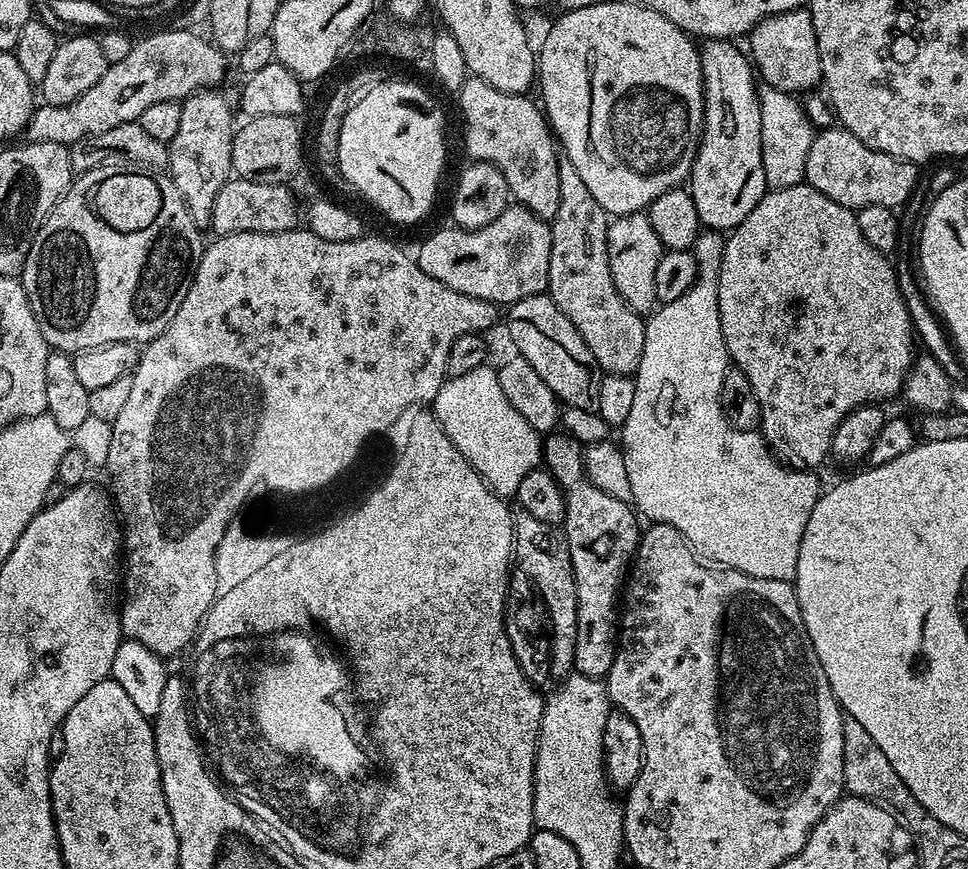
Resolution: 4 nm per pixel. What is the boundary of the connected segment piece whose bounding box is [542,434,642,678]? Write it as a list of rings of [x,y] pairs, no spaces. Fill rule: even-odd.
[[[567,434],[545,435],[542,464],[565,491],[566,518],[562,531],[570,546],[570,562],[574,566],[578,594],[578,642],[574,642],[574,669],[581,676],[604,678],[610,666],[614,666],[618,643],[618,601],[636,548],[640,545],[642,524],[629,501],[610,498],[606,490],[598,490],[598,486],[591,484],[585,476],[584,454],[579,440]]]

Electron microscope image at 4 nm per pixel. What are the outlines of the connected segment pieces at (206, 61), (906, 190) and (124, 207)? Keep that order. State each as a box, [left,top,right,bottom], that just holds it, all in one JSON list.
[[26,27,228,145],[804,126,918,210],[18,166,206,354]]

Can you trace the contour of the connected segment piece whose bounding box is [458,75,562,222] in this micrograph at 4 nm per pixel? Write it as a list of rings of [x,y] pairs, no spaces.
[[[469,75],[461,85],[458,97],[460,97],[460,112],[464,115],[464,148],[469,152],[468,156],[473,161],[488,160],[496,166],[506,178],[511,199],[515,203],[521,204],[523,208],[529,208],[538,218],[552,221],[554,214],[558,214],[558,166],[562,156],[543,107],[535,99],[532,101],[531,95],[503,92],[490,86],[490,82],[482,82],[482,78],[474,75]]]

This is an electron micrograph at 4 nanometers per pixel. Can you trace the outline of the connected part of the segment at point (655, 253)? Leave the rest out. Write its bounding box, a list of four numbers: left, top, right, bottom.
[608,212,662,314]

